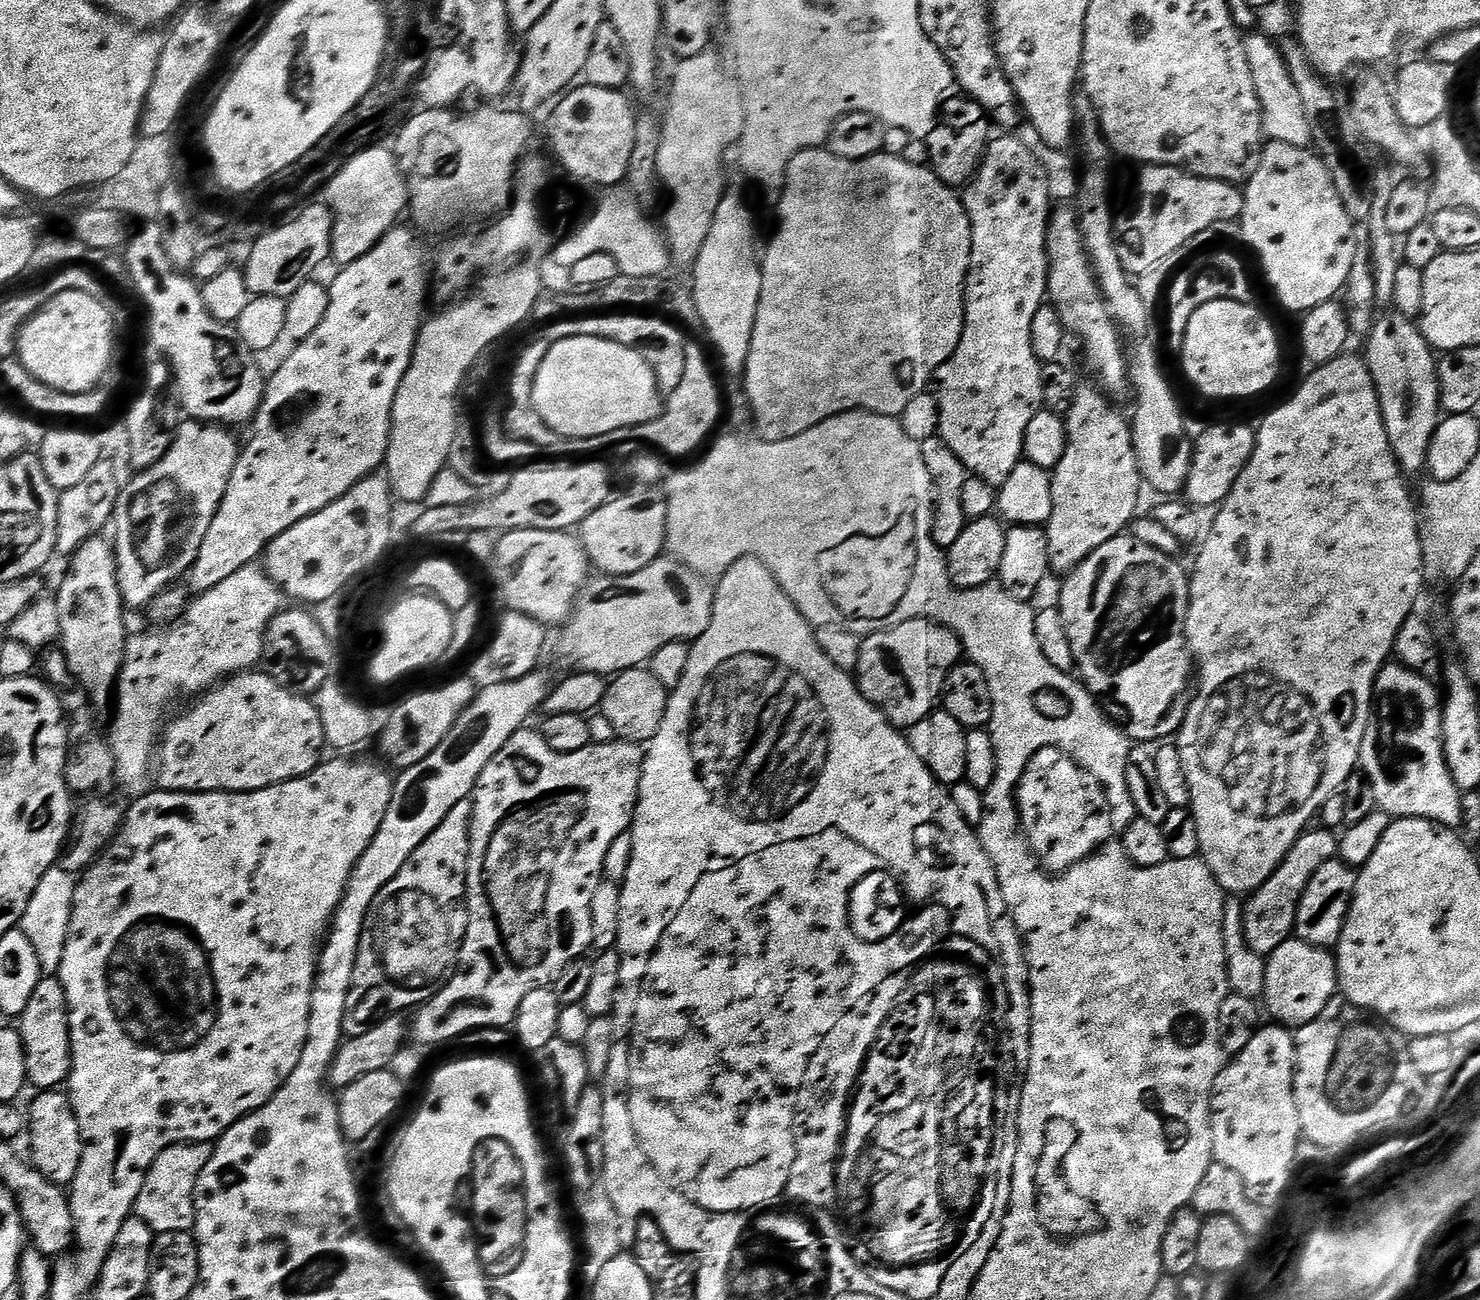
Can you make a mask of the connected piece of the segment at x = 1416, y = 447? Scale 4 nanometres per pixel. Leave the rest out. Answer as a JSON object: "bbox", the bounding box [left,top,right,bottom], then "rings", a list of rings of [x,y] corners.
{"bbox":[1364,310,1442,476],"rings":[[[1395,310],[1385,311],[1375,319],[1366,343],[1364,357],[1374,378],[1391,449],[1402,472],[1410,476],[1422,472],[1427,467],[1430,440],[1442,416],[1435,351],[1421,334],[1419,325]]]}

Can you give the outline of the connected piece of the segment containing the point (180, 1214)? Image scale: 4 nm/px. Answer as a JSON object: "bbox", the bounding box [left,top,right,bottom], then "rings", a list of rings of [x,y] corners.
{"bbox":[134,1144,213,1234],"rings":[[[176,1144],[172,1148],[162,1150],[156,1161],[146,1174],[146,1182],[142,1182],[142,1190],[136,1199],[134,1215],[156,1234],[161,1232],[192,1232],[196,1226],[196,1207],[194,1194],[198,1186],[198,1174],[206,1170],[206,1162],[210,1162],[213,1145]]]}

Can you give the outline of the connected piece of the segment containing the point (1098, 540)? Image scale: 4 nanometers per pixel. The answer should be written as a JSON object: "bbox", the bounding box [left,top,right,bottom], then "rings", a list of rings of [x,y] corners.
{"bbox":[1046,386,1142,574],"rings":[[[1082,386],[1066,414],[1068,425],[1068,445],[1062,462],[1051,469],[1052,478],[1052,513],[1046,525],[1048,533],[1048,553],[1050,568],[1053,573],[1067,574],[1073,572],[1083,560],[1098,546],[1110,542],[1110,538],[1121,535],[1124,528],[1136,516],[1136,507],[1140,504],[1142,477],[1138,458],[1134,454],[1132,426],[1129,417],[1123,416],[1099,387]]]}

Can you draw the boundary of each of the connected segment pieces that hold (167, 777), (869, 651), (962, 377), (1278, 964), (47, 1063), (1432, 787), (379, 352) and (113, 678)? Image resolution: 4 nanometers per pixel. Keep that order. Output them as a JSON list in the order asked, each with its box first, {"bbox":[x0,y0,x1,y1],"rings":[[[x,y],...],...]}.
[{"bbox":[154,671,326,792],"rings":[[[267,671],[238,672],[209,688],[193,704],[196,705],[189,712],[163,729],[158,741],[154,776],[160,779],[159,787],[165,792],[253,792],[302,778],[322,763],[326,743],[322,719],[313,701],[286,690]]]},{"bbox":[854,620,961,730],"rings":[[[911,620],[863,637],[854,679],[860,686],[860,693],[880,709],[889,724],[897,729],[907,730],[922,722],[922,718],[926,718],[931,712],[937,711],[944,694],[946,678],[954,665],[961,663],[961,660],[960,639],[950,629],[931,620]]]},{"bbox":[934,134,1052,486],"rings":[[[1000,134],[991,141],[983,152],[983,157],[975,175],[968,181],[962,192],[964,209],[968,215],[968,221],[972,227],[972,253],[970,254],[970,266],[968,267],[968,281],[964,284],[964,329],[962,338],[958,342],[958,350],[944,365],[939,368],[934,377],[934,395],[938,402],[940,411],[940,431],[938,433],[941,440],[958,454],[965,472],[982,478],[990,482],[993,486],[999,486],[1010,478],[1010,474],[1022,462],[1024,454],[1024,439],[1026,438],[1026,426],[1030,426],[1034,414],[1038,414],[1044,408],[1042,398],[1042,362],[1034,354],[1034,346],[1030,342],[1030,325],[1034,322],[1034,314],[1046,302],[1048,296],[1048,217],[1052,204],[1052,192],[1048,189],[1050,177],[1048,171],[1034,158],[1031,147],[1023,144],[1016,134]]]},{"bbox":[1262,938,1338,1030],"rings":[[[1295,938],[1287,940],[1286,942],[1282,942],[1282,946],[1278,946],[1278,950],[1274,950],[1271,952],[1269,956],[1266,957],[1268,961],[1268,965],[1266,966],[1266,986],[1264,987],[1264,994],[1262,997],[1263,1007],[1266,1009],[1268,1007],[1268,1012],[1272,1015],[1271,1019],[1275,1021],[1275,1023],[1281,1026],[1287,1026],[1289,1029],[1295,1030],[1302,1027],[1303,1024],[1309,1024],[1310,1022],[1314,1022],[1318,1017],[1322,1014],[1322,1010],[1326,1010],[1326,1006],[1338,992],[1338,973],[1336,970],[1336,957],[1333,955],[1329,949],[1319,948],[1318,946],[1310,946],[1306,942],[1302,942],[1301,940],[1297,940]]]},{"bbox":[18,978,72,1090],"rings":[[[43,978],[30,996],[29,1005],[18,1017],[18,1031],[24,1043],[27,1083],[36,1090],[56,1090],[72,1072],[72,1043],[68,1025],[68,1003],[59,979]]]},{"bbox":[1359,662,1464,830],"rings":[[[1389,662],[1385,664],[1383,670],[1378,674],[1376,679],[1376,690],[1374,693],[1374,712],[1378,719],[1366,730],[1364,741],[1360,747],[1359,767],[1374,782],[1374,794],[1376,795],[1376,807],[1379,811],[1388,813],[1392,818],[1403,818],[1405,820],[1432,820],[1436,824],[1442,824],[1446,828],[1453,830],[1459,829],[1459,824],[1464,820],[1461,802],[1461,790],[1454,782],[1454,778],[1448,769],[1448,763],[1444,761],[1444,713],[1442,711],[1442,696],[1436,693],[1436,688],[1429,677],[1410,670],[1405,664],[1399,662]]]},{"bbox":[186,226,430,594],"rings":[[[397,226],[390,229],[371,250],[362,254],[362,258],[358,258],[358,262],[350,262],[339,269],[340,273],[328,284],[330,307],[326,309],[322,323],[314,329],[314,334],[310,334],[310,338],[299,341],[293,347],[296,349],[277,366],[273,376],[267,377],[264,400],[260,403],[260,409],[257,410],[250,424],[252,437],[249,438],[248,445],[245,443],[241,447],[240,456],[234,466],[234,474],[230,474],[226,494],[218,506],[218,514],[214,514],[214,522],[210,522],[210,530],[206,530],[206,538],[202,538],[202,550],[198,550],[198,558],[187,573],[186,584],[193,593],[199,594],[206,590],[214,590],[214,586],[218,586],[218,582],[222,582],[225,578],[230,578],[230,574],[242,570],[250,563],[259,561],[268,543],[278,538],[278,534],[290,530],[290,526],[302,522],[302,518],[310,514],[318,514],[318,510],[342,498],[342,494],[349,492],[355,484],[362,482],[367,476],[373,475],[385,463],[388,439],[392,429],[394,398],[398,394],[398,386],[402,386],[402,378],[406,378],[406,370],[412,361],[412,351],[416,349],[416,337],[420,334],[422,317],[425,315],[424,299],[428,296],[428,288],[430,292],[430,256],[424,253],[424,248],[420,245],[419,238],[421,237],[411,227],[408,228]]]},{"bbox":[54,535,128,709],"rings":[[[101,535],[95,536],[79,547],[69,559],[68,575],[61,582],[58,592],[54,594],[60,617],[60,648],[66,655],[68,670],[79,685],[86,689],[91,703],[97,709],[111,705],[121,666],[124,664],[125,642],[128,637],[124,620],[126,605],[121,598],[121,588],[117,578],[116,551],[113,543],[105,538]]]}]

